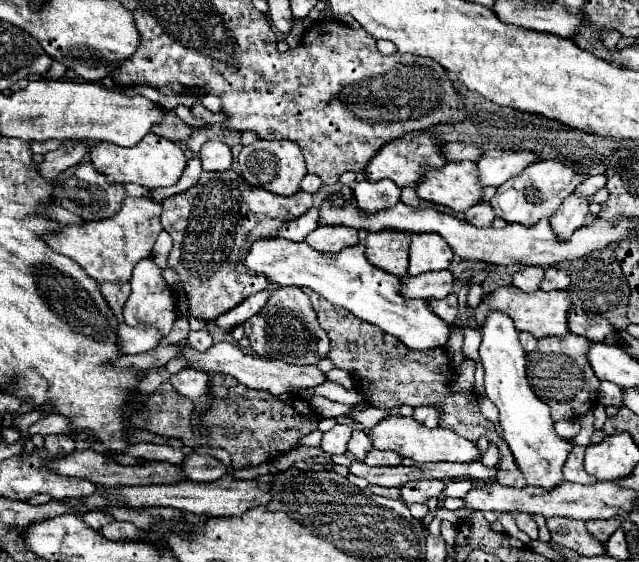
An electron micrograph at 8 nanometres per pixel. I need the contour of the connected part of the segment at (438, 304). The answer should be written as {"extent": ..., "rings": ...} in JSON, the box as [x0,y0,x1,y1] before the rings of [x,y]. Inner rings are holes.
{"extent":[428,294,458,324],"rings":[[[448,294],[446,298],[442,300],[430,300],[428,302],[430,310],[442,318],[446,324],[452,324],[454,318],[456,318],[456,312],[458,312],[458,300],[456,300],[456,294]]]}

